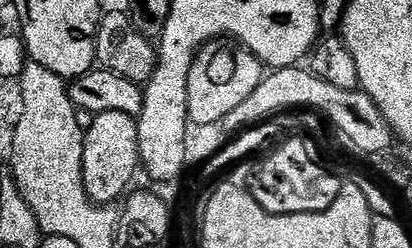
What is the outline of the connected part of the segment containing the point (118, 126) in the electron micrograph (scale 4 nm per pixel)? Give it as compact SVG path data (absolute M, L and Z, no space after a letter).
M104 112L89 121L83 136L83 186L91 201L114 204L131 189L130 181L140 170L138 120L124 112Z

